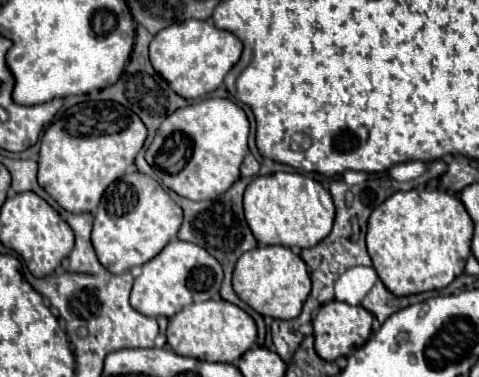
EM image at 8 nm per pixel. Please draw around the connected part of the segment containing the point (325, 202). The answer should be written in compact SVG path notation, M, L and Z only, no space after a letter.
M293 172L257 176L243 195L244 215L259 244L279 244L287 248L313 248L329 236L335 220L331 194L313 178Z

